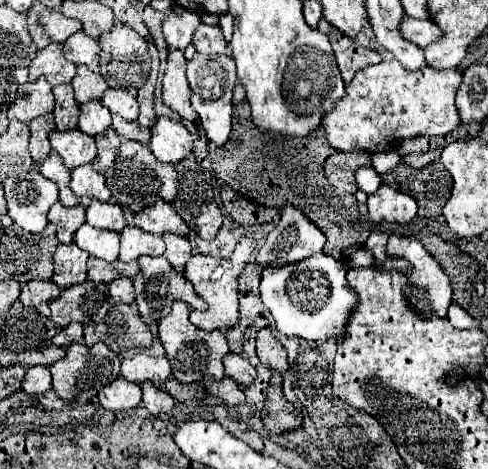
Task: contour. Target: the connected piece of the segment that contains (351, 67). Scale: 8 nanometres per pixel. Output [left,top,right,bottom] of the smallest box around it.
[318,18,382,84]

